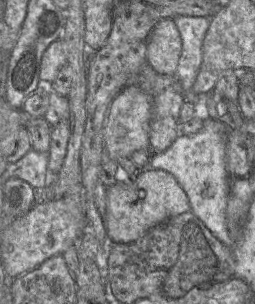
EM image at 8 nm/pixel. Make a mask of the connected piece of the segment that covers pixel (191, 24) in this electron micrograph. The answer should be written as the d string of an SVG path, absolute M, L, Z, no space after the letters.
M177 16L173 20L182 40L182 51L175 76L181 83L185 101L190 101L196 106L197 98L201 97L201 94L193 93L192 87L203 62L203 43L209 29L210 18Z

